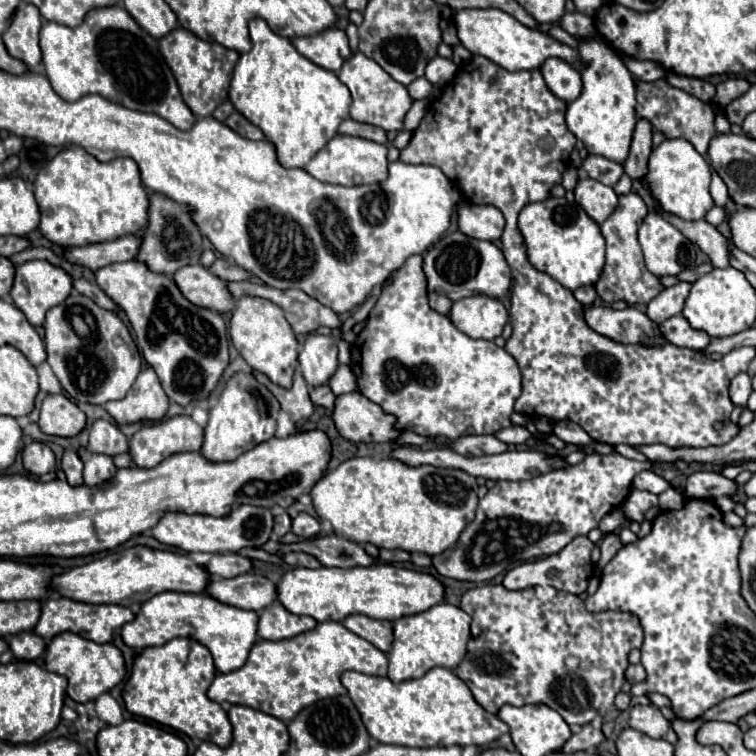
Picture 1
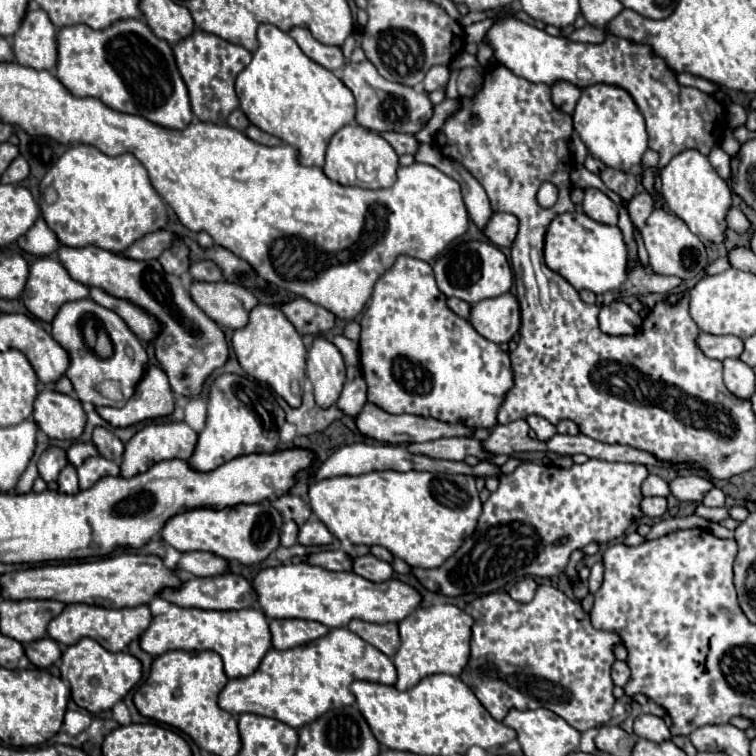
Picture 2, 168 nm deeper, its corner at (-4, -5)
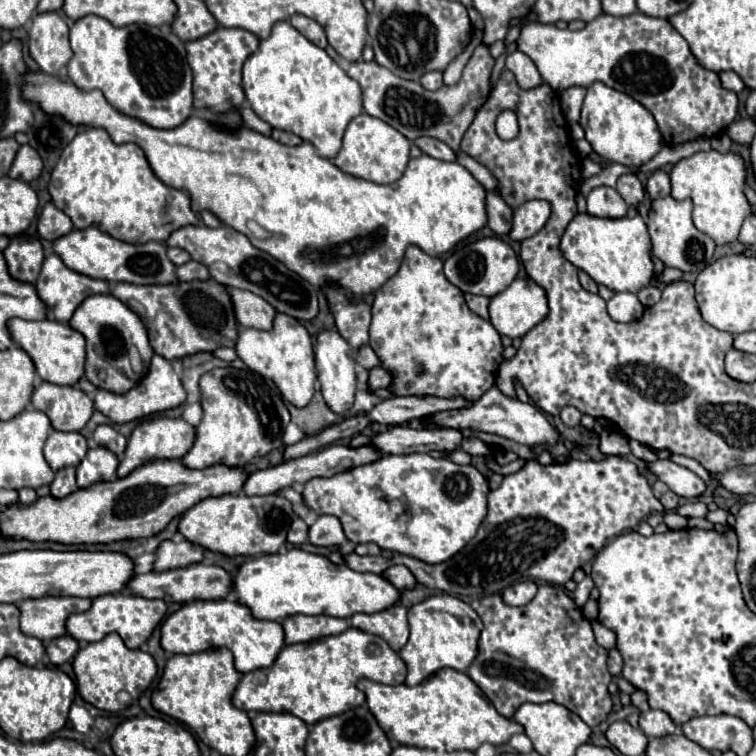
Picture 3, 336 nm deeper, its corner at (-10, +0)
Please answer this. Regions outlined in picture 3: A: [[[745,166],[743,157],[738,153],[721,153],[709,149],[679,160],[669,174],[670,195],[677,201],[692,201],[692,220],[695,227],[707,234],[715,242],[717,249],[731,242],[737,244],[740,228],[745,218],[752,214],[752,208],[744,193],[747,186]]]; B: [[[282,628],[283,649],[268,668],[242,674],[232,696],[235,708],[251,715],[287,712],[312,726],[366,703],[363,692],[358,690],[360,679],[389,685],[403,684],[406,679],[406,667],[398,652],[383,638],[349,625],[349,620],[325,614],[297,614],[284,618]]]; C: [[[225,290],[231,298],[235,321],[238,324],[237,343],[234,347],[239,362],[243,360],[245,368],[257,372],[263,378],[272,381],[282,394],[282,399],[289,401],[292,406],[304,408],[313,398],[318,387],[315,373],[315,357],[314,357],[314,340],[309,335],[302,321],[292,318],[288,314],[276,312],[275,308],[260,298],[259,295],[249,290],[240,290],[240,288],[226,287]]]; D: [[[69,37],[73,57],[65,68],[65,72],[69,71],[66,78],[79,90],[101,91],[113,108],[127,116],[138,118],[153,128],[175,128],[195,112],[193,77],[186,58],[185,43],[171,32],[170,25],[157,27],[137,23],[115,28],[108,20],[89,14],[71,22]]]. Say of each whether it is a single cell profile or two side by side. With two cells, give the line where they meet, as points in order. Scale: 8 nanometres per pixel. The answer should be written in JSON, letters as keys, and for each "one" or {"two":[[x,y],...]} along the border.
{"A":"one","B":{"two":[[349,626],[336,634],[285,645]]},"C":{"two":[[276,312],[272,317],[269,329],[257,329],[247,326],[239,328]]},"D":"one"}

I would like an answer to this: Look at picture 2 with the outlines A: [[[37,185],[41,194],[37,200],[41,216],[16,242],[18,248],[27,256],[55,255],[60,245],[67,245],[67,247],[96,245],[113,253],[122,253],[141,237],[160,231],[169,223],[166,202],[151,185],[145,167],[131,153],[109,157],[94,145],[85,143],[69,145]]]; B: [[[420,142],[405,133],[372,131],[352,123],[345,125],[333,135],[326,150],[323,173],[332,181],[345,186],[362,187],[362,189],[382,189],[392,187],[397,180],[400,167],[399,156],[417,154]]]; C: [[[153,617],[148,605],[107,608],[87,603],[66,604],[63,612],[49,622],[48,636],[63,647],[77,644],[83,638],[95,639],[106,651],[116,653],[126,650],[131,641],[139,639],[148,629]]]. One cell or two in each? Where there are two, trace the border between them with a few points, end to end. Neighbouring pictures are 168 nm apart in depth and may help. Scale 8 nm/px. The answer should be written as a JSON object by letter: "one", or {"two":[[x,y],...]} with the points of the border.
{"A":{"two":[[41,216],[56,235],[60,244]]},"B":{"two":[[381,134],[389,145],[398,156]]},"C":"one"}

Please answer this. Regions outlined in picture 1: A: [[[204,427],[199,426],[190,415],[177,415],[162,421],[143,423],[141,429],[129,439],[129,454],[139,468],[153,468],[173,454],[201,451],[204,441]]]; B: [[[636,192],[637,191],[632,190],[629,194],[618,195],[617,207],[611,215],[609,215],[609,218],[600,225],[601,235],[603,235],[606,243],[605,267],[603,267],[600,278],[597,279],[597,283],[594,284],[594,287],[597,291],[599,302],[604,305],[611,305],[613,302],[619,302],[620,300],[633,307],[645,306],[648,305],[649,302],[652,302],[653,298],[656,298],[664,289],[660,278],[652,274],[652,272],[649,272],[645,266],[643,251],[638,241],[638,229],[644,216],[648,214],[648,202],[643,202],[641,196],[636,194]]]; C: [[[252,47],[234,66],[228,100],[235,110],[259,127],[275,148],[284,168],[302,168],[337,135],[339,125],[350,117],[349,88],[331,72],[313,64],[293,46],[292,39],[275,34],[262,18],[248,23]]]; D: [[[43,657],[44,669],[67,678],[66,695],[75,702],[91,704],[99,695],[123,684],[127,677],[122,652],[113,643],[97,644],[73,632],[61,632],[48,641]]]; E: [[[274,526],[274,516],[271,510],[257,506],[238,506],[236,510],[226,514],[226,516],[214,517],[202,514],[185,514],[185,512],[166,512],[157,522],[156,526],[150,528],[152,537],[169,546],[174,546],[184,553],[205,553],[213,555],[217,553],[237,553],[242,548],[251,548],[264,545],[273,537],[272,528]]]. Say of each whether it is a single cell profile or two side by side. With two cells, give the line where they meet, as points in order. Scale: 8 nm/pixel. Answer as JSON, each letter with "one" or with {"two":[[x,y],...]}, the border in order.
{"A":"one","B":"one","C":"one","D":"one","E":"one"}

